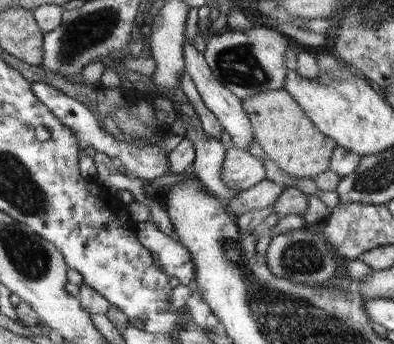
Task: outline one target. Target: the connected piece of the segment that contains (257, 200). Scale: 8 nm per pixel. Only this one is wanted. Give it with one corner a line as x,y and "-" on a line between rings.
265,179
254,187
240,191
227,203
227,206
230,208
230,213
236,217
254,209
265,209
268,205
272,205
285,187

